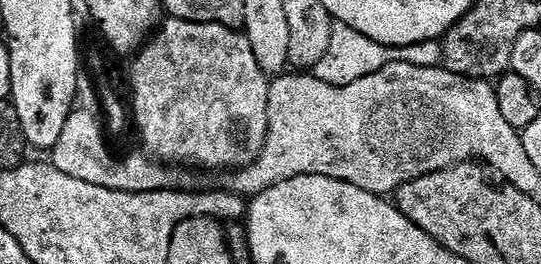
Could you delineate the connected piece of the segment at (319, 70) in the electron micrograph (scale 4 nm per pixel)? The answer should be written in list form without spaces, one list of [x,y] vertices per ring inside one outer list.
[[[335,23],[333,37],[329,41],[329,51],[313,69],[314,75],[334,87],[344,87],[353,81],[361,81],[361,77],[369,77],[369,73],[377,73],[386,63],[408,63],[418,67],[438,67],[443,62],[443,49],[436,40],[414,43],[408,47],[386,47],[361,33],[357,29],[349,29],[349,25]]]

